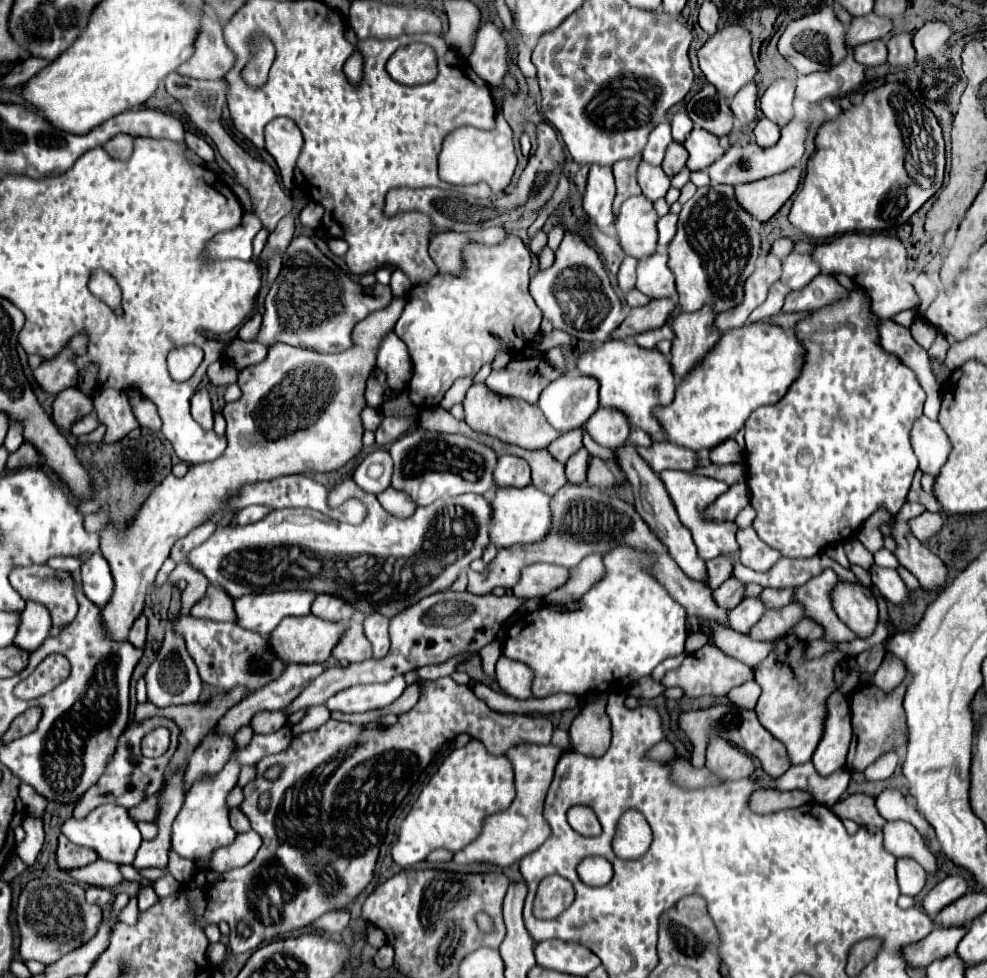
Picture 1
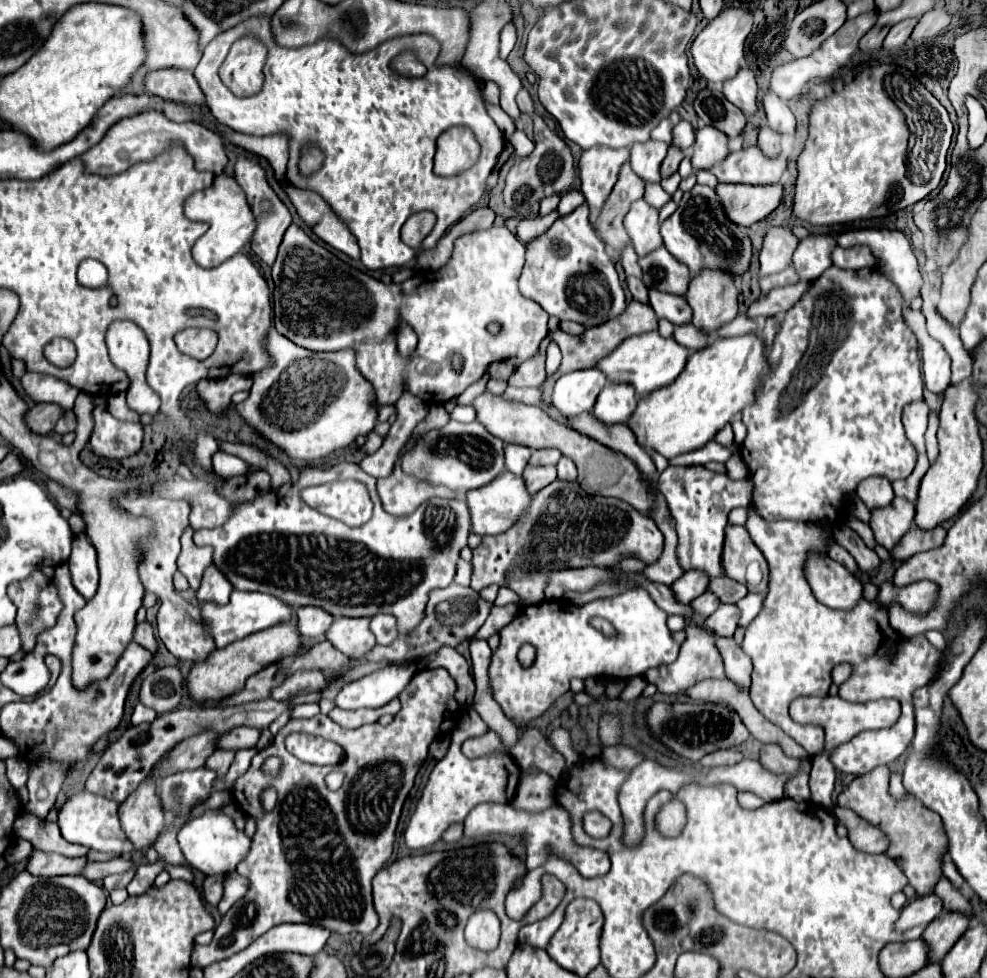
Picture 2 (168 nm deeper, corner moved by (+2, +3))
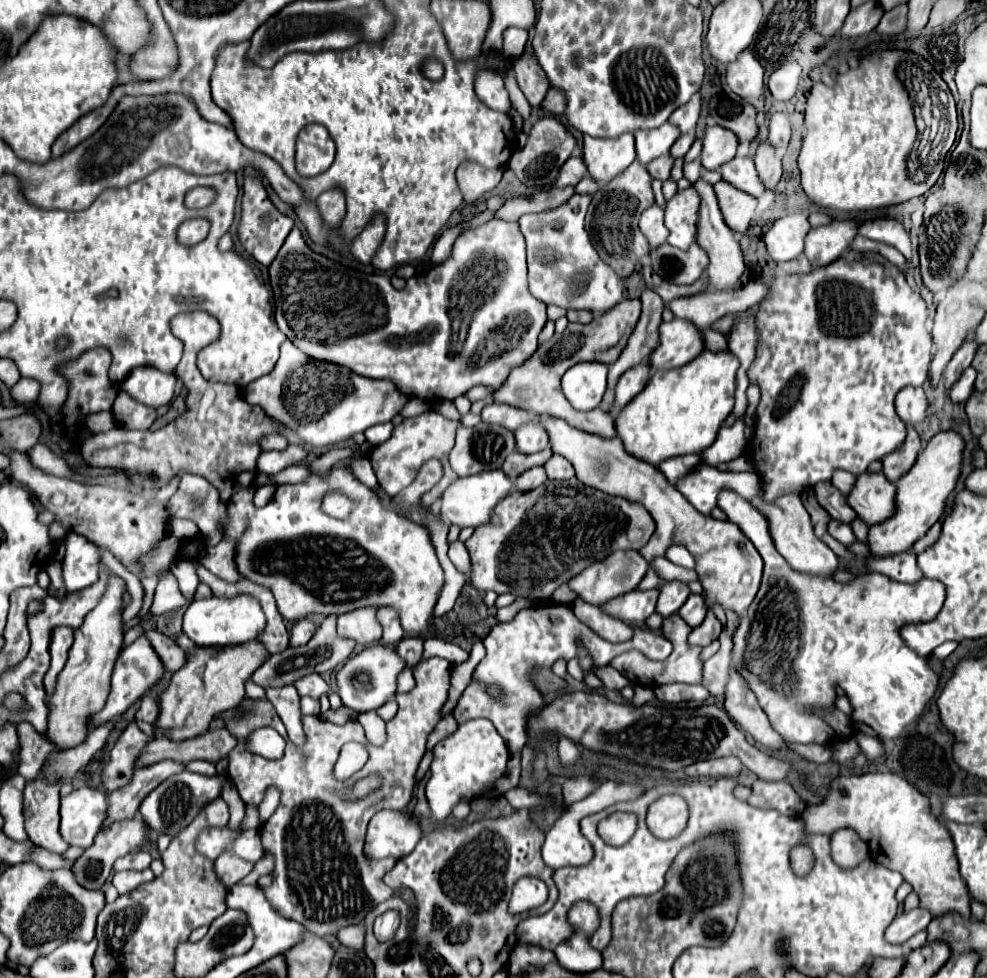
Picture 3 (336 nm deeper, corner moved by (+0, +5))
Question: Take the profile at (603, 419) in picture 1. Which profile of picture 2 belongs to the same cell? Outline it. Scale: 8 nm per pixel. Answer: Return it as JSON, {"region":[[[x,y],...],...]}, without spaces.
{"region":[[[607,382],[597,398],[593,414],[605,424],[625,424],[635,408],[637,396],[631,384]]]}

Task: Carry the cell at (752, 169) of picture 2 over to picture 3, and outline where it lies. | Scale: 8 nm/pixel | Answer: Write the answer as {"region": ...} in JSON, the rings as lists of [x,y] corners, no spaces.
{"region":[[[735,156],[727,164],[723,164],[719,168],[719,172],[721,172],[725,182],[733,184],[735,188],[739,188],[739,190],[743,190],[755,198],[761,198],[767,192],[767,188],[763,186],[763,182],[755,170],[755,164],[749,156],[745,156],[745,158]]]}

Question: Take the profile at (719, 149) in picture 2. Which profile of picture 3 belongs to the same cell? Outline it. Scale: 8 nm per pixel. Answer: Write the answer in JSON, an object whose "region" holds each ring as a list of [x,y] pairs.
{"region":[[[707,126],[701,138],[701,166],[707,170],[717,170],[721,164],[729,162],[737,150],[737,136],[721,126]]]}

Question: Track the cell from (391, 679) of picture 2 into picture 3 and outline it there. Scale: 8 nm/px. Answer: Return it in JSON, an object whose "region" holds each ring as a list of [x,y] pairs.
{"region":[[[373,644],[365,648],[361,654],[347,660],[347,664],[337,672],[339,696],[347,708],[357,712],[369,712],[383,706],[397,692],[397,676],[405,668],[405,662],[395,654],[395,648]]]}

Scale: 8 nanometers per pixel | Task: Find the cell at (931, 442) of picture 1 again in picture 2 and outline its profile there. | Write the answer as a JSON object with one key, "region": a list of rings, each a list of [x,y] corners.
{"region":[[[925,400],[911,402],[903,408],[903,426],[907,432],[907,438],[913,442],[917,452],[925,452],[925,430],[927,430],[927,418],[929,418],[929,406]]]}

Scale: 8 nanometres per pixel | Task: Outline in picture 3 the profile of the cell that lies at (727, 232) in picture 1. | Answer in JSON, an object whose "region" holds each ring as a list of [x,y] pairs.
{"region":[[[689,186],[687,190],[679,190],[669,202],[667,202],[667,208],[665,208],[665,226],[669,230],[669,238],[667,242],[679,250],[685,250],[689,248],[695,240],[697,240],[697,220],[699,220],[699,206],[701,206],[701,198],[699,198],[699,192]]]}

